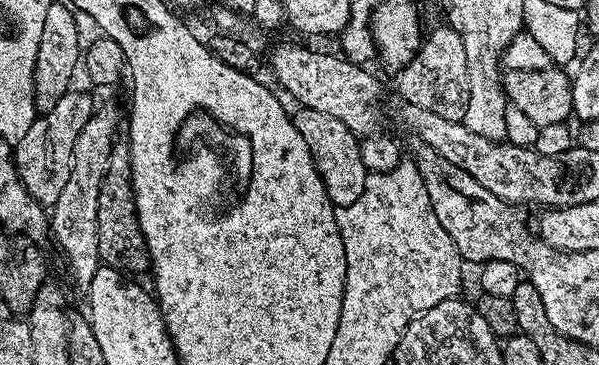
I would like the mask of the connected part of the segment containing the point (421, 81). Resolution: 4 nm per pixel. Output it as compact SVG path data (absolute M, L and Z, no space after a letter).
M448 25L437 27L424 36L417 55L396 72L397 91L406 103L414 103L439 113L448 121L462 122L469 110L469 70L467 53L458 31Z

